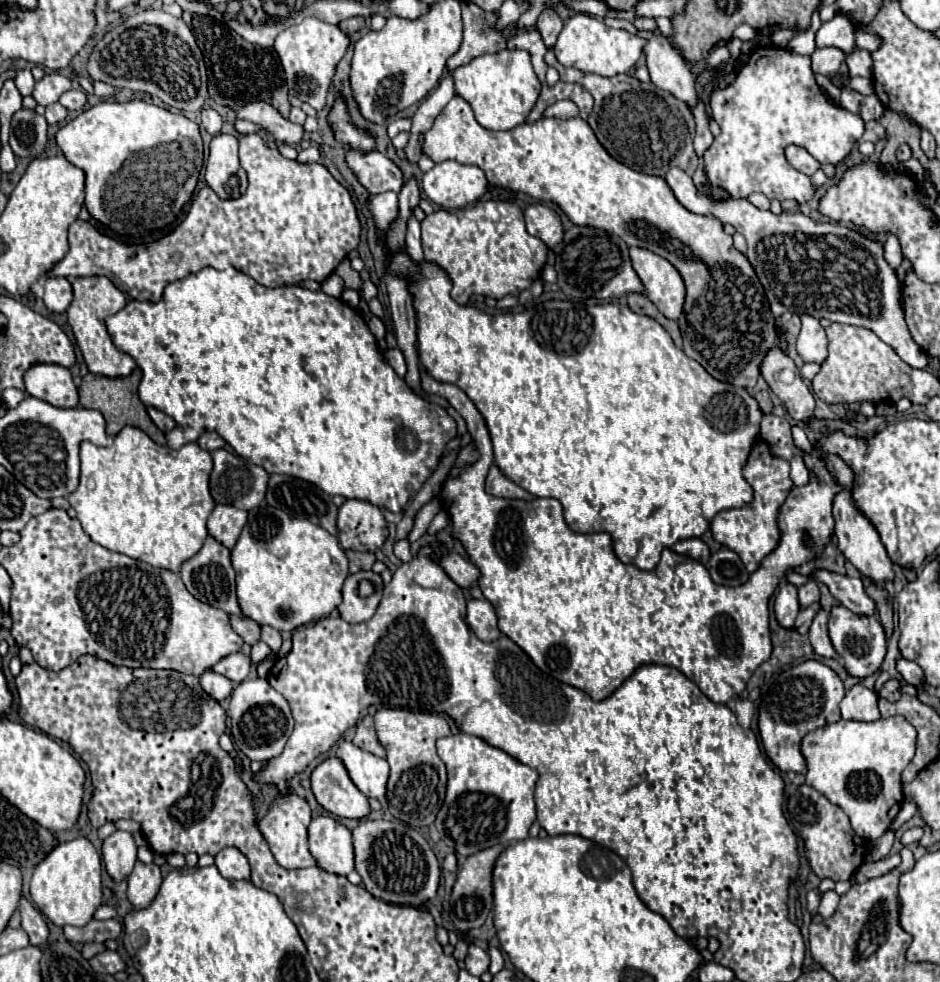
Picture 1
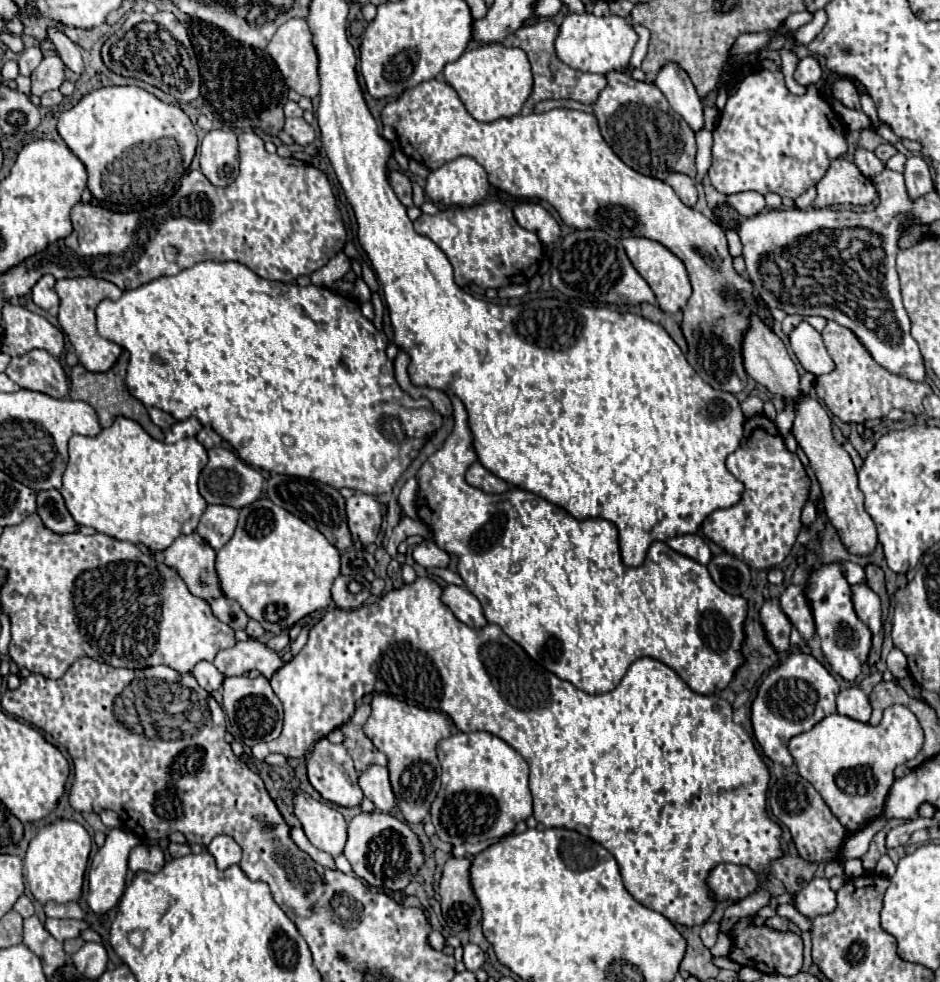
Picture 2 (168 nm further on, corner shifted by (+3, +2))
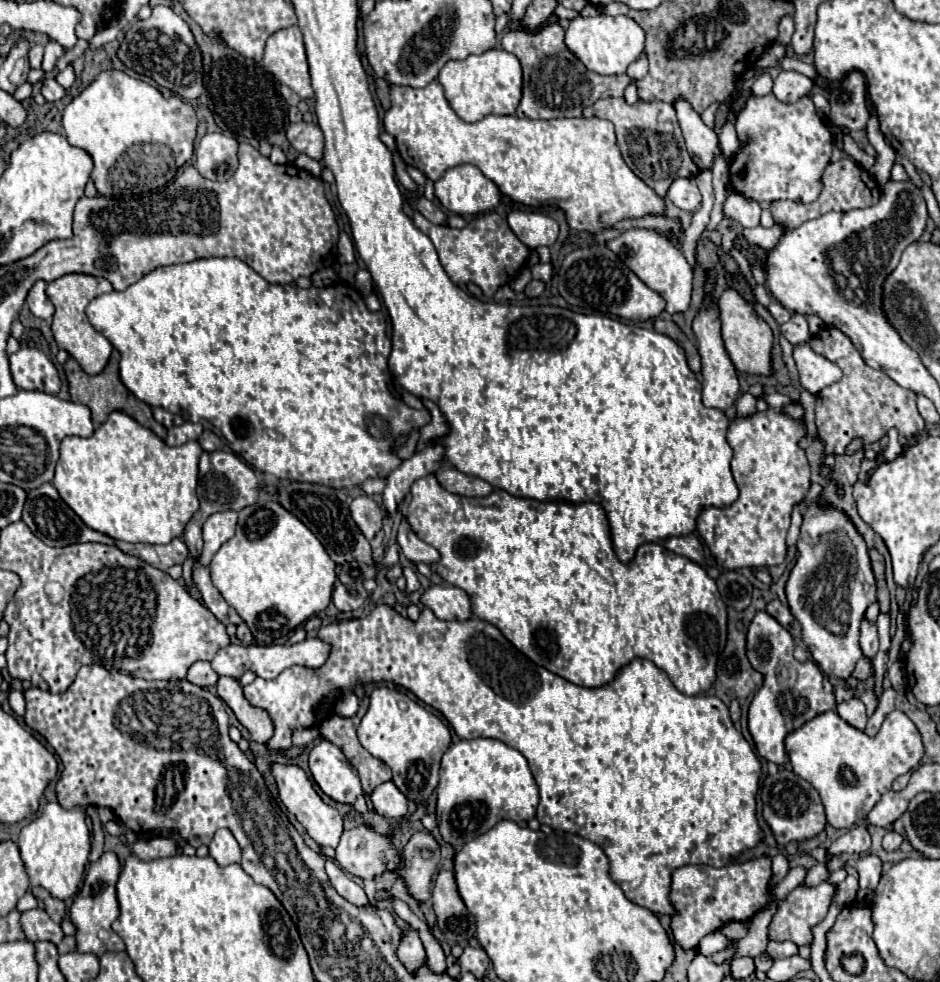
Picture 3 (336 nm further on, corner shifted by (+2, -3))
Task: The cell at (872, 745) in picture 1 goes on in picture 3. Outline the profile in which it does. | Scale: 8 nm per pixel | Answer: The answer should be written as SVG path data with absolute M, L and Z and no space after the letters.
M828 710L786 736L786 754L792 770L818 790L828 824L834 828L850 828L892 788L896 776L906 774L920 764L924 744L918 728L904 712L890 712L880 732L870 738L862 730L846 724L836 710Z

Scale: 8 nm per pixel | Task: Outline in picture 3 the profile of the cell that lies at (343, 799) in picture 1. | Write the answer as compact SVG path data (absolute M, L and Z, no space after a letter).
M318 742L308 756L310 772L326 796L336 802L352 804L362 796L356 768L346 760L342 750L332 742Z

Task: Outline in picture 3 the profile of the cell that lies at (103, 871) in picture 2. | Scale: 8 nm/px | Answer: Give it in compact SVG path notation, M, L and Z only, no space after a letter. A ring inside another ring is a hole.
M106 852L90 864L82 890L76 894L72 906L68 908L68 918L76 928L76 946L78 952L88 952L94 956L102 956L104 952L122 952L124 942L118 934L112 932L112 922L118 918L118 904L116 904L116 880L120 876L120 862L114 852ZM106 932L106 934L100 934Z

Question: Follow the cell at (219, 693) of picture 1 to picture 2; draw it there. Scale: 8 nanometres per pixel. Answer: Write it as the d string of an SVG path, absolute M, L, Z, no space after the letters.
M199 661L199 663L195 665L195 669L193 669L193 675L195 675L195 679L199 681L199 685L201 685L205 691L209 691L209 693L221 689L223 679L225 679L225 677L217 671L217 667L215 667L213 663L209 663L209 661Z

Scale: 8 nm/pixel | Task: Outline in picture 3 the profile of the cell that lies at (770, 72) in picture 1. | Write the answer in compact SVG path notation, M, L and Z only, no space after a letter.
M772 94L750 98L736 118L736 132L742 140L740 152L730 164L732 190L756 200L772 202L780 198L812 202L820 194L820 176L832 156L830 128L816 114L810 98L784 104Z

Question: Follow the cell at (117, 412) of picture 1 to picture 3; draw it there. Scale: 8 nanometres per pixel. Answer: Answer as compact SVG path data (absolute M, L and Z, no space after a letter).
M114 350L112 356L110 356L110 362L106 364L106 368L104 368L100 374L90 376L90 374L86 374L86 372L80 368L80 364L78 364L74 358L68 358L68 362L64 364L64 372L66 372L66 378L68 378L70 398L76 400L76 402L80 402L80 404L88 404L88 408L90 408L90 412L92 412L92 422L94 422L96 426L100 426L100 424L108 418L108 414L110 414L112 410L120 410L120 412L126 412L128 416L132 416L134 420L138 420L142 426L154 430L154 434L164 440L164 438L166 438L166 428L154 420L152 408L146 406L142 400L138 400L138 398L122 384L120 374L118 374L118 362L120 362L120 354Z

